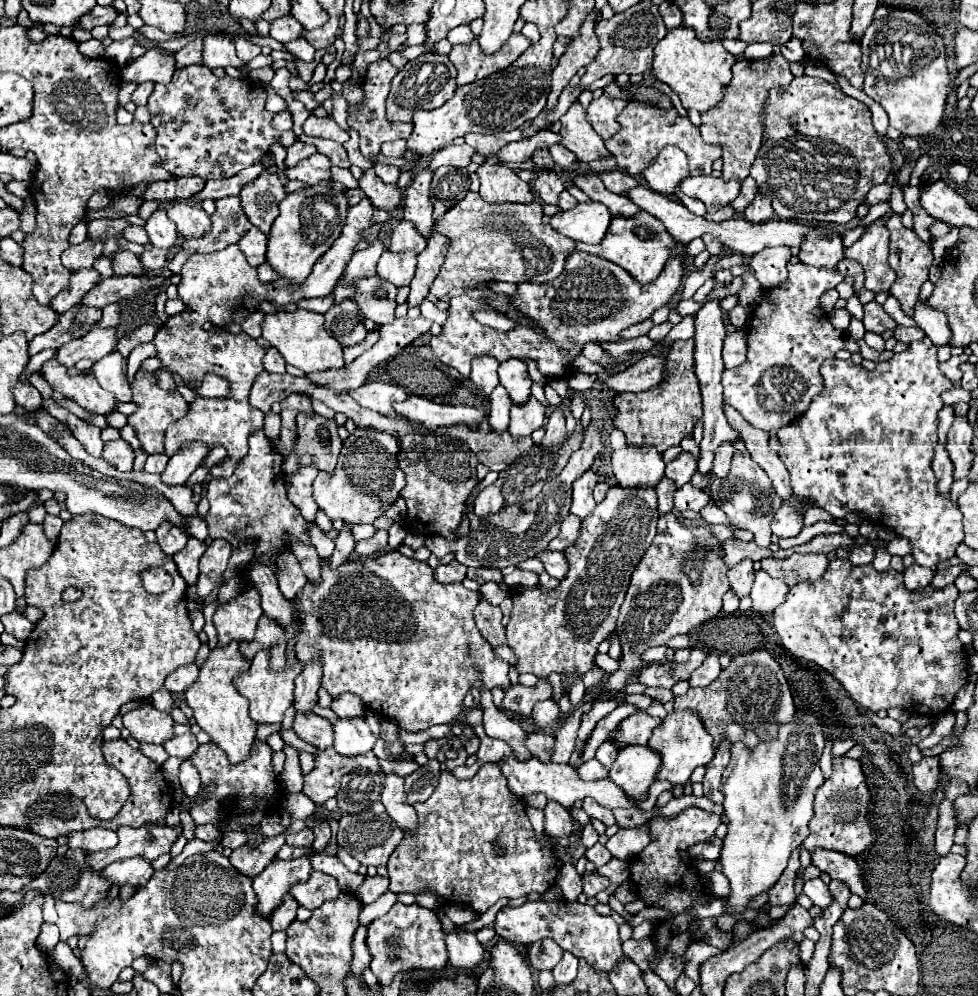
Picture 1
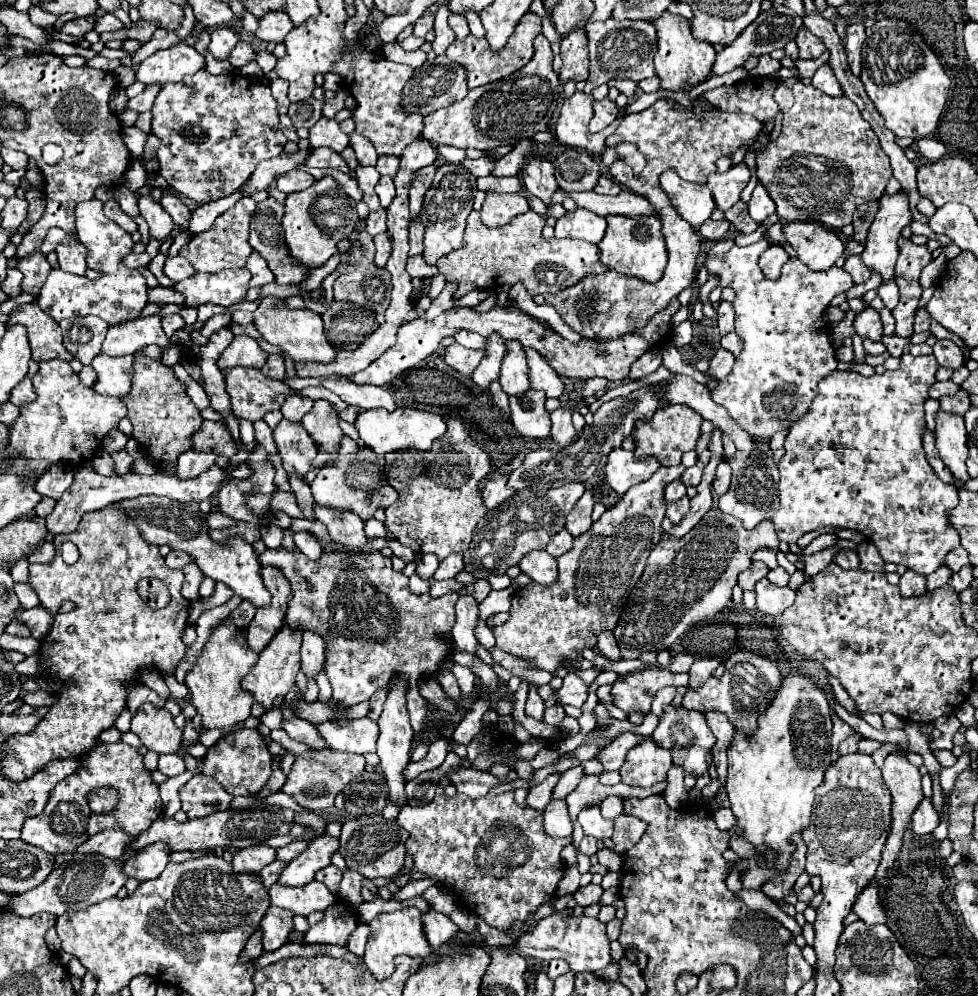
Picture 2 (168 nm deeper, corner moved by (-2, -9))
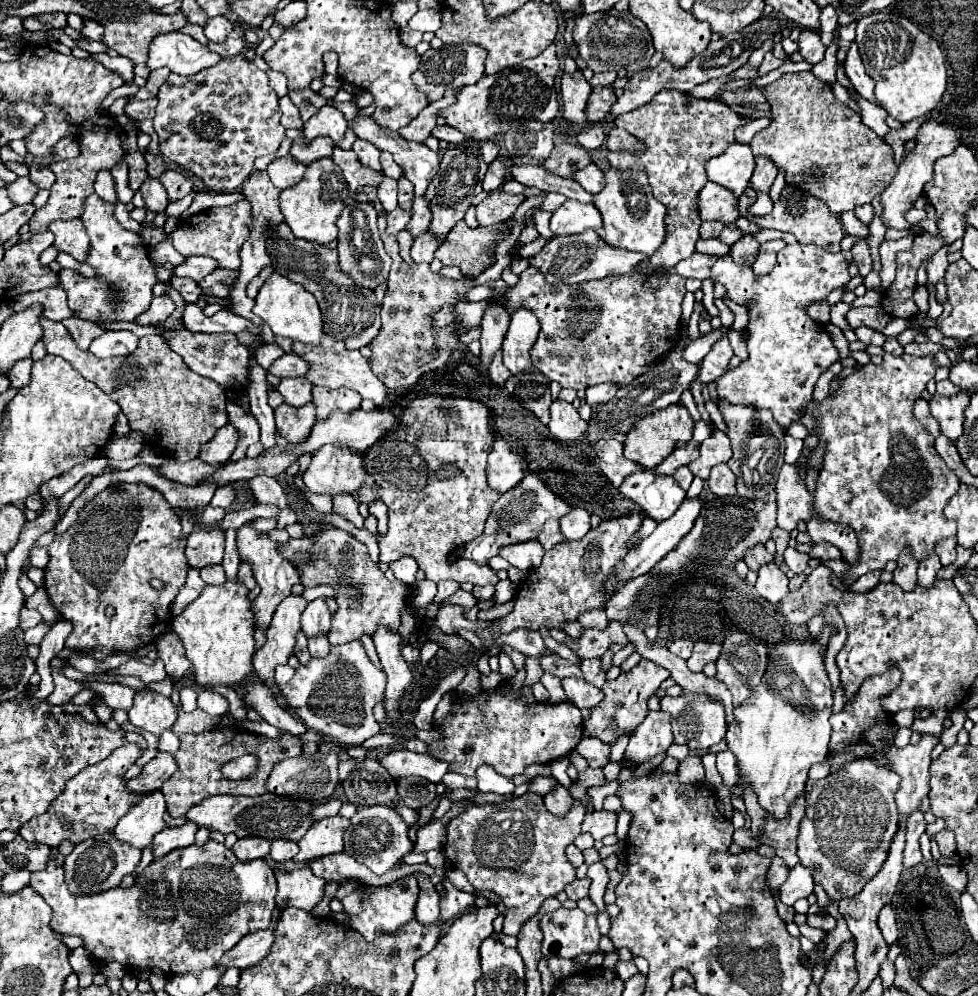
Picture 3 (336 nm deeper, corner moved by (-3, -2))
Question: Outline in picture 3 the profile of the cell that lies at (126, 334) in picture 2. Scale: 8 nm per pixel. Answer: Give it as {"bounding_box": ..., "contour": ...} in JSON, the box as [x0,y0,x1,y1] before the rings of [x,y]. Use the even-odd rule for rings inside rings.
{"bounding_box":[135,294,175,326],"contour":[[[163,294],[163,296],[155,296],[149,310],[143,312],[141,316],[135,318],[135,324],[141,324],[141,326],[149,326],[149,324],[155,324],[155,322],[163,322],[169,318],[169,314],[175,312],[175,302]]]}

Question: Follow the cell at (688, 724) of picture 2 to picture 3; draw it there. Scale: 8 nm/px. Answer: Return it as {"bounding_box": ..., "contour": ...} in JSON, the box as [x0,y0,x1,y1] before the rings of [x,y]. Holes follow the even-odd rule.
{"bounding_box":[661,694,727,750],"contour":[[[679,694],[661,698],[661,710],[671,714],[675,744],[687,744],[691,750],[705,750],[719,744],[727,732],[723,704],[707,694]]]}

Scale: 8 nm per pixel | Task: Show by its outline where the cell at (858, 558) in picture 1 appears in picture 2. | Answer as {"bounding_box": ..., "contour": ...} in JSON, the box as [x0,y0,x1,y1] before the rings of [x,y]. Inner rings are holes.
{"bounding_box":[834,549,860,569],"contour":[[[842,549],[834,563],[838,563],[842,569],[860,569],[860,557],[856,551],[850,551],[850,549]]]}

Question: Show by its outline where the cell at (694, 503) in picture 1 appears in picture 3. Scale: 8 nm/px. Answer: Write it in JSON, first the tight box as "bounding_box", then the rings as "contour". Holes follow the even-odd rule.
{"bounding_box":[619,470,685,522],"contour":[[[637,470],[623,480],[619,492],[637,502],[653,520],[661,522],[671,518],[685,500],[685,492],[673,476],[655,474],[653,470]]]}

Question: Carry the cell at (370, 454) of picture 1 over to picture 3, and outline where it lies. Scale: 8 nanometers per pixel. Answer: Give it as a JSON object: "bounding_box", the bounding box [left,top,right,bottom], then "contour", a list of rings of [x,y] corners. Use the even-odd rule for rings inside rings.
{"bounding_box":[303,444,375,496],"contour":[[[327,444],[313,454],[311,464],[303,474],[303,482],[315,494],[335,496],[339,492],[347,492],[357,496],[361,484],[375,484],[363,470],[363,464],[361,454]]]}

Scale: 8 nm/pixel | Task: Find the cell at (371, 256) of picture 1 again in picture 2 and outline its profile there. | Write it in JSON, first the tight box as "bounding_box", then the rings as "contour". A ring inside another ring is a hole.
{"bounding_box":[374,233,390,269],"contour":[[[386,233],[374,237],[376,243],[376,253],[374,253],[374,265],[380,265],[380,269],[386,265],[386,259],[390,255],[390,239]]]}

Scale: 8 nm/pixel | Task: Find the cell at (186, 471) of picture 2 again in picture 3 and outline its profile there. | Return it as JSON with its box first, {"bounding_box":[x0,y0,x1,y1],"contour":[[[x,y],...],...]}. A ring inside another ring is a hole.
{"bounding_box":[199,424,239,464],"contour":[[[227,424],[227,426],[223,426],[223,428],[217,430],[215,438],[209,444],[205,444],[201,448],[199,458],[203,462],[209,462],[209,464],[223,464],[233,454],[233,450],[237,446],[237,440],[239,440],[237,430],[231,424]]]}

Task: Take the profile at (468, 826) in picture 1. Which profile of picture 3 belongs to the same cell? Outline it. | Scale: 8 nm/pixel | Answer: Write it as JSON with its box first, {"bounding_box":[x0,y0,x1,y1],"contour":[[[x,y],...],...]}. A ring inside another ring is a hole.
{"bounding_box":[443,792,587,936],"contour":[[[525,792],[519,798],[511,798],[507,802],[499,804],[483,804],[483,806],[467,806],[467,810],[453,818],[447,824],[447,842],[443,846],[445,856],[453,864],[453,868],[459,868],[467,880],[473,884],[477,890],[487,890],[493,892],[499,902],[505,904],[507,914],[505,914],[505,924],[503,924],[503,934],[507,936],[517,936],[519,928],[527,918],[531,918],[539,906],[543,904],[545,898],[555,896],[561,892],[569,882],[575,880],[575,868],[565,856],[565,848],[581,834],[581,822],[587,814],[587,804],[581,800],[575,800],[571,810],[563,818],[555,818],[545,806],[543,798],[531,792]]]}

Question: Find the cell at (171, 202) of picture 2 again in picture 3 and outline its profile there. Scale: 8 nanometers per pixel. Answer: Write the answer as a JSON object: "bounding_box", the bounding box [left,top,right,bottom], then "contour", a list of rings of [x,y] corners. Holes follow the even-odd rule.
{"bounding_box":[159,168,193,200],"contour":[[[167,168],[161,178],[159,178],[169,194],[169,200],[181,200],[183,196],[187,196],[193,188],[193,180],[189,174],[185,174],[183,170],[175,170],[175,168]]]}

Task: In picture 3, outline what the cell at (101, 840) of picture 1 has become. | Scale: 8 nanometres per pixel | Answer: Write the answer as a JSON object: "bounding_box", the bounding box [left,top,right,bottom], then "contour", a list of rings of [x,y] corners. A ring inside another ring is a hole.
{"bounding_box":[113,792,165,848],"contour":[[[161,792],[147,794],[141,798],[117,824],[113,830],[119,840],[129,842],[135,848],[147,848],[153,842],[153,836],[165,828],[165,800]]]}

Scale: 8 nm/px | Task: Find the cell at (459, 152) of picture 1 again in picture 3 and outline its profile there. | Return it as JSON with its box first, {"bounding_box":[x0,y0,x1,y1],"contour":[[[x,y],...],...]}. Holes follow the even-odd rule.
{"bounding_box":[483,140,501,164],"contour":[[[487,140],[487,142],[483,142],[483,160],[487,164],[491,164],[499,156],[499,152],[501,152],[499,140]]]}

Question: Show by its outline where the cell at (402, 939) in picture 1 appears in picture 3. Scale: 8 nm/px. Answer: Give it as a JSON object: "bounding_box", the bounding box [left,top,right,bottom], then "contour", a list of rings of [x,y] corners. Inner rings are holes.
{"bounding_box":[349,876,419,942],"contour":[[[415,876],[399,878],[397,882],[387,884],[387,886],[371,886],[369,894],[361,902],[361,912],[357,916],[349,916],[351,928],[361,932],[367,942],[373,942],[379,934],[395,932],[399,926],[407,924],[415,916],[417,896],[419,896],[419,886],[417,886],[417,878]]]}

